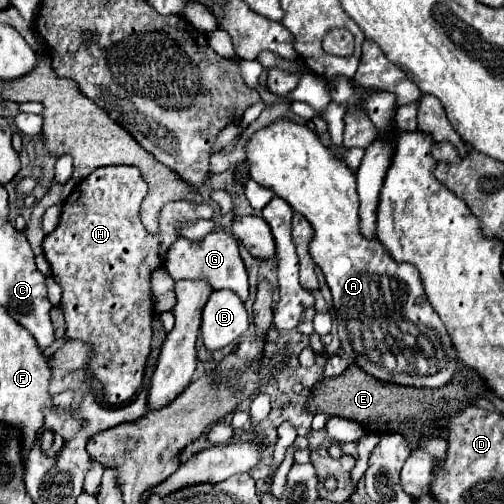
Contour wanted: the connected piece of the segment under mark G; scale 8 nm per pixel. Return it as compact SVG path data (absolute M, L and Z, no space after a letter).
M212 231L206 237L202 237L200 241L190 241L190 239L180 237L168 249L168 257L166 257L164 265L174 281L204 279L214 289L232 289L244 301L248 299L248 275L246 275L246 267L238 253L238 241L224 231Z

